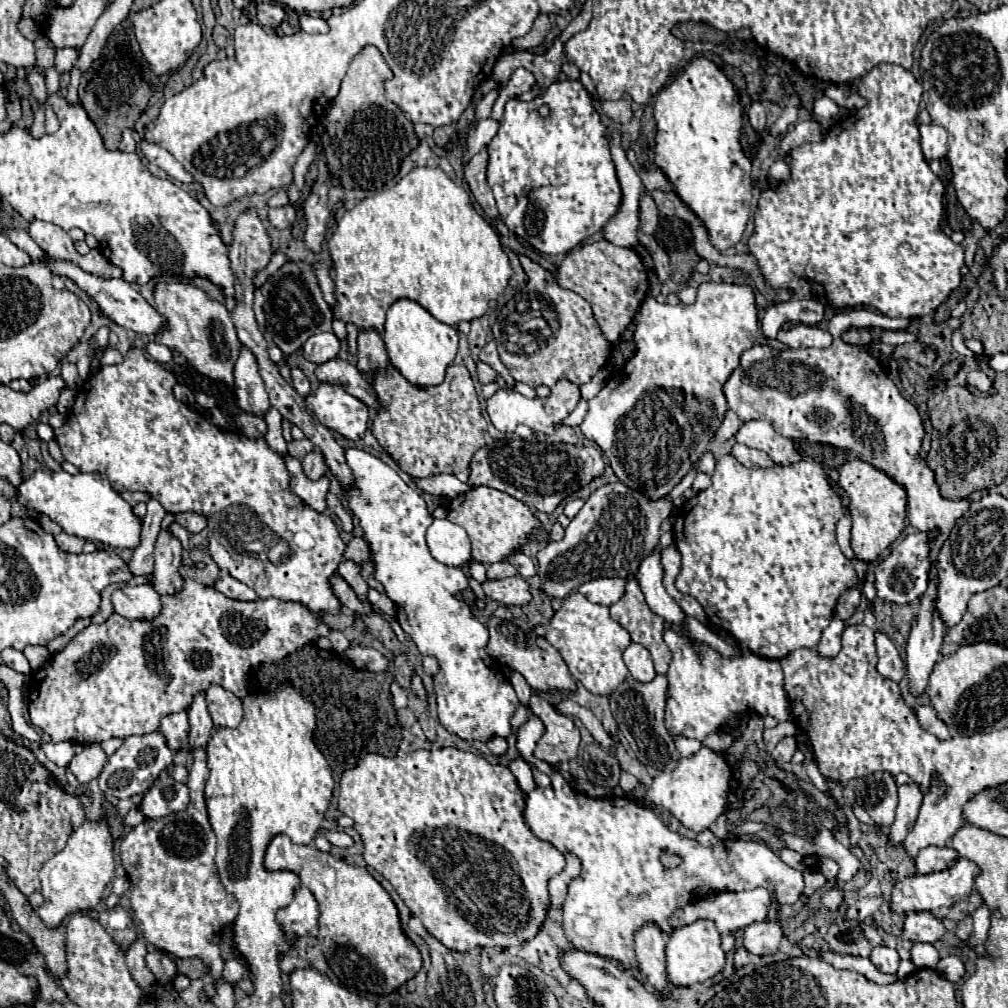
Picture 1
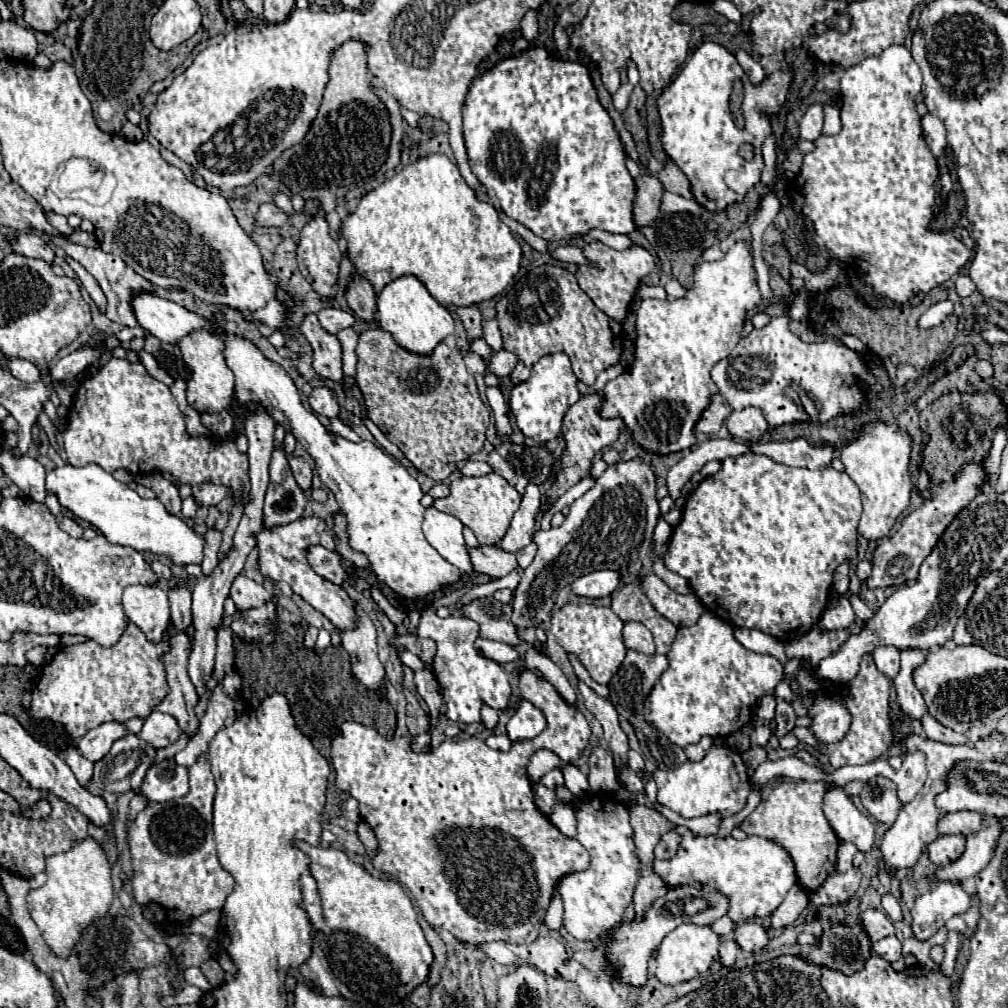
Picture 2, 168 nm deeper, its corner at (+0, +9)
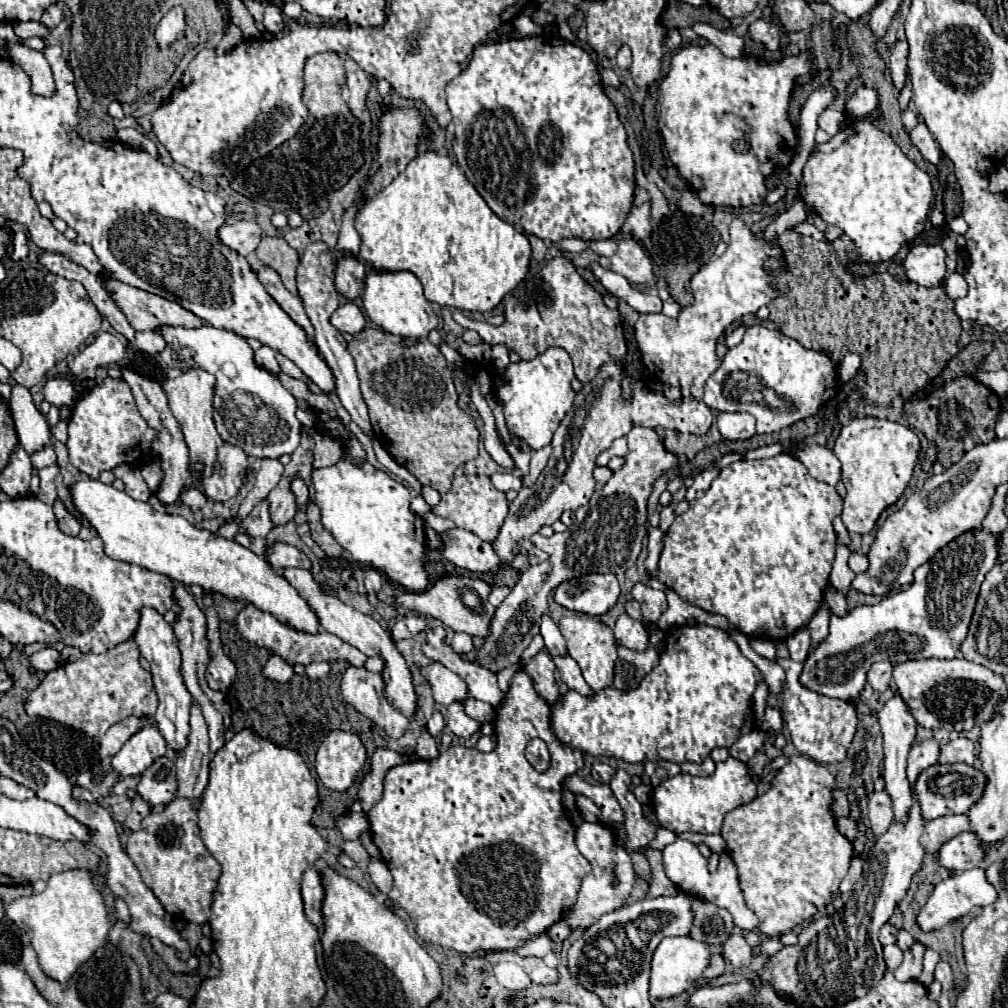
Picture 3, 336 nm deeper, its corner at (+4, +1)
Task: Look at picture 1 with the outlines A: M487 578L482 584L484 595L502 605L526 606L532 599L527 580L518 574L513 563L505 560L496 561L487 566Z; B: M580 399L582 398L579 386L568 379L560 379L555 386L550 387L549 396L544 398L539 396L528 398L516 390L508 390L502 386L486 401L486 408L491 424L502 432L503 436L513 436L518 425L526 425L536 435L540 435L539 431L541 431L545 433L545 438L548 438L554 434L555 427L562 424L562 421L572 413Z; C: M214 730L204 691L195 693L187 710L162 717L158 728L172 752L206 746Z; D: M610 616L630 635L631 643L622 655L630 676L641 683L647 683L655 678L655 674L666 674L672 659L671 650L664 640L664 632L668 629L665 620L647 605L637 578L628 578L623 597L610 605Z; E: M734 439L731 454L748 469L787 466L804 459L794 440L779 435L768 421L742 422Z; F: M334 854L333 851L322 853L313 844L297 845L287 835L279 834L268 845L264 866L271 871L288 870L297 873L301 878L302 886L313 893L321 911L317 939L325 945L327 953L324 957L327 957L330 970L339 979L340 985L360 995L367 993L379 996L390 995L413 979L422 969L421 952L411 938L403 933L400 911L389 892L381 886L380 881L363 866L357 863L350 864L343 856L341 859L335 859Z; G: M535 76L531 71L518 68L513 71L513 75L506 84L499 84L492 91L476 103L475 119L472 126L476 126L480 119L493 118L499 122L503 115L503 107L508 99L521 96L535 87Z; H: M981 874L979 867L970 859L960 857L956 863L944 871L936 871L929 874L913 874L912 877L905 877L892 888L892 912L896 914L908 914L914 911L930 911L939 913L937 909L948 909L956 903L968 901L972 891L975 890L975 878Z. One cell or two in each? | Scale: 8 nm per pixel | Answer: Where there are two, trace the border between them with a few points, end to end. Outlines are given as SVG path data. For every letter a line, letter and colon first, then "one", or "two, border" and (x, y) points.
A: two, border (517, 574), (507, 575), (502, 578), (487, 578)
B: one
C: two, border (186, 710), (189, 730), (187, 740), (182, 749)
D: two, border (631, 642), (641, 643), (650, 653), (656, 673)
E: two, border (735, 442), (764, 450), (778, 464)
F: one
G: two, border (502, 84), (499, 94), (492, 105), (490, 117)
H: one

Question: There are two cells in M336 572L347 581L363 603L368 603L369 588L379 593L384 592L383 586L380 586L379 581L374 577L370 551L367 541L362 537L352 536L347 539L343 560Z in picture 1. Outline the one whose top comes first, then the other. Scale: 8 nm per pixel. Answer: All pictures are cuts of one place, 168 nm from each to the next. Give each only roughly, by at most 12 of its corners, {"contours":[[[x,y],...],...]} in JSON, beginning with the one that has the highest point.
{"contours":[[[349,537],[343,560],[357,563],[367,586],[384,592],[374,577],[365,539]],[[342,560],[336,572],[359,600],[368,603],[365,579],[357,563]]]}

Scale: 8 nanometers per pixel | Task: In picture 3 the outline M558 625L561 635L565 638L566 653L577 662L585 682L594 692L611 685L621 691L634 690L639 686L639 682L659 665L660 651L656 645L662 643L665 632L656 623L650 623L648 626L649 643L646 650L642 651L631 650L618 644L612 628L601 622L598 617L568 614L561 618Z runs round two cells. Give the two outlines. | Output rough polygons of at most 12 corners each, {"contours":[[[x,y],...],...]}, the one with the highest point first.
{"contours":[[[598,617],[558,623],[587,685],[612,685],[617,641]],[[650,623],[646,650],[616,644],[612,686],[634,690],[659,665],[665,632]]]}

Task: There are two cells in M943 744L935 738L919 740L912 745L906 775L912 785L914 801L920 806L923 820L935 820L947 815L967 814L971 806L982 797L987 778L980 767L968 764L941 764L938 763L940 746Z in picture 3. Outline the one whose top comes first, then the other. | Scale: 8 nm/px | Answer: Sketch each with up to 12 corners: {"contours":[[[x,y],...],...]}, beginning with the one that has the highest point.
{"contours":[[[939,740],[912,745],[906,769],[915,784],[923,770],[938,764]],[[938,763],[912,785],[923,820],[966,815],[982,797],[980,767]]]}

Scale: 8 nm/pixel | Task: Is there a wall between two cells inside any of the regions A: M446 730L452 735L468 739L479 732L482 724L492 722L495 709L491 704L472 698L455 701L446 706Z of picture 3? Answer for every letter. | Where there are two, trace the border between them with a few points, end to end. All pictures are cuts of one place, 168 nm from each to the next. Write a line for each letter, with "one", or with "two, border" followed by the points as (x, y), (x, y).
A: two, border (461, 702), (464, 711), (481, 725)

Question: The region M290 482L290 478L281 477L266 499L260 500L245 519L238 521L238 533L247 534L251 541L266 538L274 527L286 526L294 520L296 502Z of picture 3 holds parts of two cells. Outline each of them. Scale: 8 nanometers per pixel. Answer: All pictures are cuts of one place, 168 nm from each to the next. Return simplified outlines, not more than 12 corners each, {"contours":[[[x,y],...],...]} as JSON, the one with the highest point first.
{"contours":[[[290,478],[266,496],[274,527],[294,520]],[[260,500],[238,521],[238,533],[251,541],[273,530],[269,503]]]}

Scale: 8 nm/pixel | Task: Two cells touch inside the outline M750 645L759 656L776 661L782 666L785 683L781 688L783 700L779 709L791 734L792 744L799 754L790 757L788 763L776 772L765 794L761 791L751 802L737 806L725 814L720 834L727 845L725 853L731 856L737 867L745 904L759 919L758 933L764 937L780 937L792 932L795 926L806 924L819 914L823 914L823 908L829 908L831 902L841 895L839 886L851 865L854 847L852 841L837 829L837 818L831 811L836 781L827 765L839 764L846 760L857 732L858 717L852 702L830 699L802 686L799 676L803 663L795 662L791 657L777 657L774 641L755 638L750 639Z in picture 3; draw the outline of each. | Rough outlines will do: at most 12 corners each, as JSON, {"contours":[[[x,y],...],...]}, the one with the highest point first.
{"contours":[[[803,663],[782,666],[779,709],[799,754],[826,766],[846,760],[858,728],[853,703],[802,686]],[[800,754],[720,834],[758,933],[841,895],[836,781]]]}

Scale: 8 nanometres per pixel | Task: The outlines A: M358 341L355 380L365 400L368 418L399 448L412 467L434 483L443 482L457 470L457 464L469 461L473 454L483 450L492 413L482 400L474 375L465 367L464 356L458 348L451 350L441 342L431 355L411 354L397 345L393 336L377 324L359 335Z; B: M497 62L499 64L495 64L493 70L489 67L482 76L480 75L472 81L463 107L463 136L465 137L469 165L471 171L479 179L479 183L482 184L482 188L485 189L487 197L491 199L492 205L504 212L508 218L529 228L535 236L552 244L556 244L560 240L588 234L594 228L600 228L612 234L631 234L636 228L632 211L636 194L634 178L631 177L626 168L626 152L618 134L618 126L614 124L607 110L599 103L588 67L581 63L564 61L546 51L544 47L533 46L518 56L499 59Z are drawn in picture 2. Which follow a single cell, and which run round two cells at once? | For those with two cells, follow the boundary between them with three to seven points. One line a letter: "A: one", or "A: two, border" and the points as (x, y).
A: one
B: one

